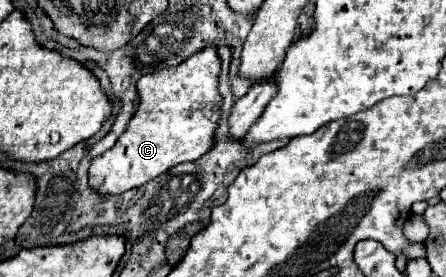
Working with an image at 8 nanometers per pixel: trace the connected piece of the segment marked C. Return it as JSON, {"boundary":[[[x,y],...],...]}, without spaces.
{"boundary":[[[206,46],[180,66],[142,76],[138,80],[138,110],[126,124],[114,148],[96,156],[88,170],[88,186],[100,198],[120,196],[138,188],[170,168],[198,160],[212,148],[214,130],[220,118],[222,98],[218,94],[220,58],[216,46]]]}

